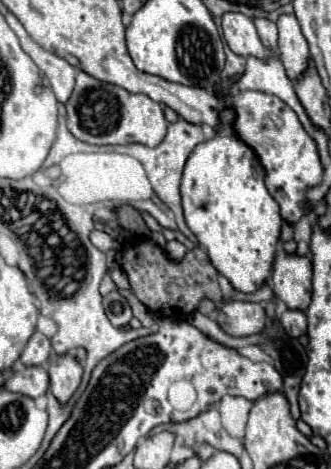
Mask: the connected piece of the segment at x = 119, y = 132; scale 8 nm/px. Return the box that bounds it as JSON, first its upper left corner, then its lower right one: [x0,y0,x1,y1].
[64,71,168,147]

